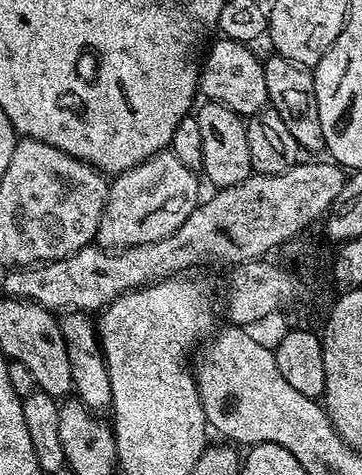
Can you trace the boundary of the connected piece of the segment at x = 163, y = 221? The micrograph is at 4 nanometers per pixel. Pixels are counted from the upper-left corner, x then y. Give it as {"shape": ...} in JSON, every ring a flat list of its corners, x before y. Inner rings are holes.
{"shape":[[171,150,153,154,147,160,116,175,108,190,107,204,100,217,96,243,102,249,125,249,155,243,175,233,200,205,198,175,175,158]]}

